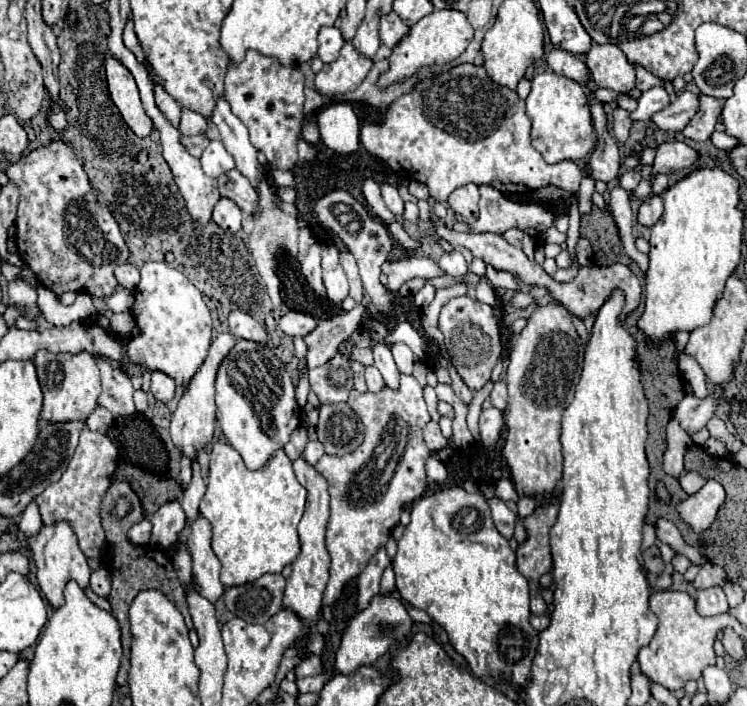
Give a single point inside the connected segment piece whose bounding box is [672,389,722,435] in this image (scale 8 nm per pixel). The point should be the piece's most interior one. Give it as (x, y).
(692, 413)

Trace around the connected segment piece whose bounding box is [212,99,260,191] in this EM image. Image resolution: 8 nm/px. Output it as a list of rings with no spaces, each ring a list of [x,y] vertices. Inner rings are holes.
[[[226,99],[218,101],[212,121],[216,123],[216,127],[220,131],[220,139],[226,147],[226,151],[234,157],[236,169],[244,177],[248,177],[250,185],[258,191],[260,167],[258,167],[258,159],[256,159],[256,147],[248,139],[246,125],[230,111],[230,105]]]

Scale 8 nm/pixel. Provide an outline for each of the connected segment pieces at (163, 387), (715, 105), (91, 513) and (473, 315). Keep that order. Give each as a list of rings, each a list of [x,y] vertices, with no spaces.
[[[152,371],[152,393],[156,399],[160,399],[162,403],[168,403],[174,397],[174,389],[176,389],[176,383],[172,377],[168,377],[162,371]]]
[[[700,95],[700,109],[692,117],[692,121],[684,127],[682,133],[694,141],[706,141],[714,131],[714,125],[720,117],[720,111],[722,111],[722,103],[716,97]]]
[[[82,429],[80,443],[78,443],[62,479],[48,485],[34,499],[40,507],[42,523],[54,525],[58,521],[66,521],[72,527],[74,535],[78,537],[78,545],[86,557],[102,557],[104,549],[106,549],[104,529],[100,523],[100,499],[112,483],[116,459],[118,459],[116,445],[106,435],[102,435],[98,431]]]
[[[468,295],[454,297],[442,307],[438,325],[446,337],[446,349],[450,353],[452,365],[456,367],[458,375],[472,391],[478,391],[490,379],[492,367],[502,353],[498,339],[498,325],[496,319],[492,317],[492,309]]]

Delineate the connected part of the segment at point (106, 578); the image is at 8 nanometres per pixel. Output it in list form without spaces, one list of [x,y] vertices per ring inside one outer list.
[[[96,569],[92,571],[92,579],[90,579],[90,587],[98,597],[108,597],[112,583],[110,583],[110,575],[106,569]]]

